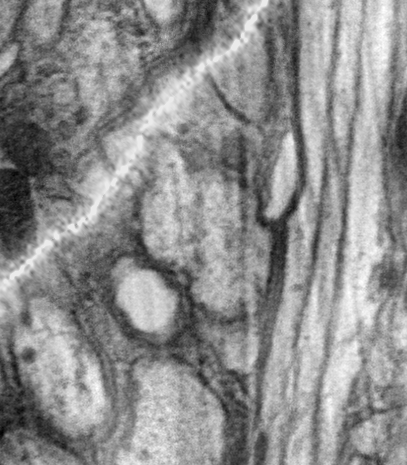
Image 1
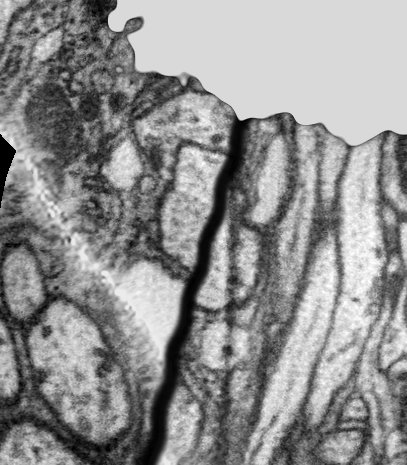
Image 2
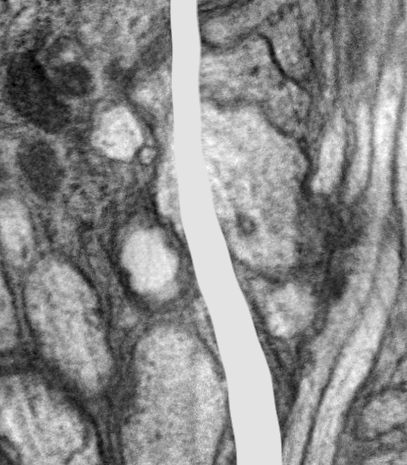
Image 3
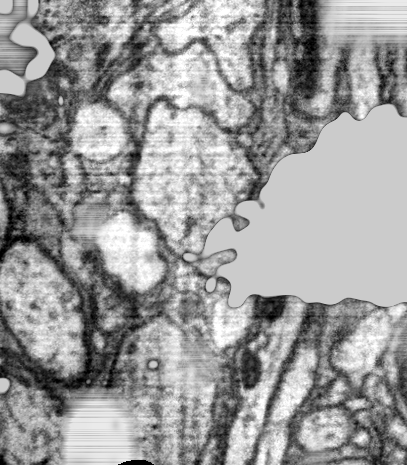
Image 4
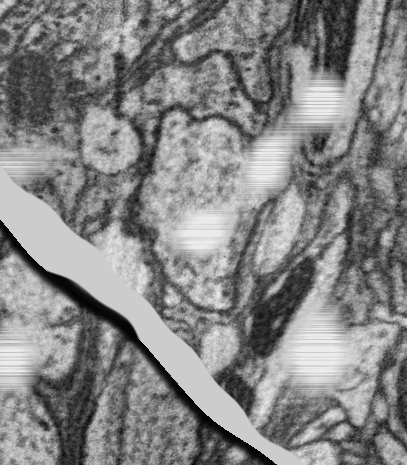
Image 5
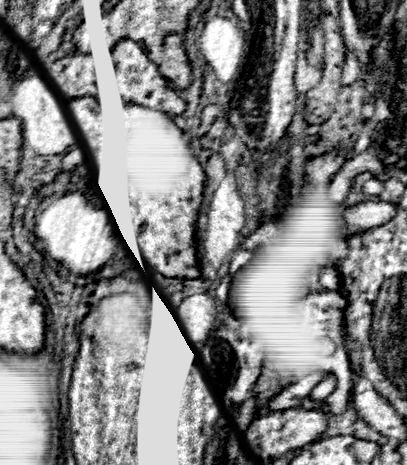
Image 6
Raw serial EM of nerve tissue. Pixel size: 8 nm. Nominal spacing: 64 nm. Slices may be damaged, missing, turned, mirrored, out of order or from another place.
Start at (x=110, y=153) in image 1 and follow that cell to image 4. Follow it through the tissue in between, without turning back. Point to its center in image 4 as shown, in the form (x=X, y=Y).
(x=191, y=77)

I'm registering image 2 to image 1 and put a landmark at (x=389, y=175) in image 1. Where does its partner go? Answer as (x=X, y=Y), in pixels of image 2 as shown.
(x=385, y=186)

